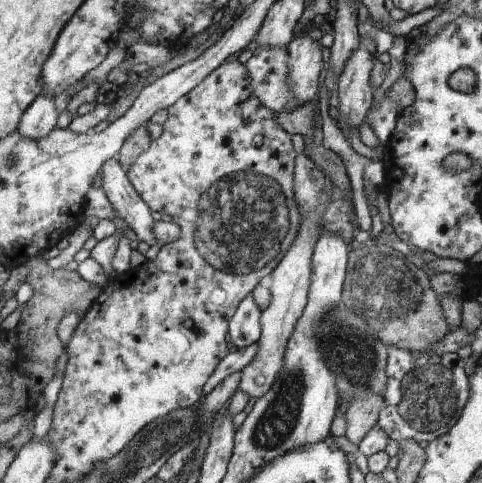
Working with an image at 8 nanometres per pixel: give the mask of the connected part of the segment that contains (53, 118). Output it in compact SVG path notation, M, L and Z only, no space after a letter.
M40 95L22 117L18 131L28 139L48 136L58 126L58 108L56 100L50 95Z

